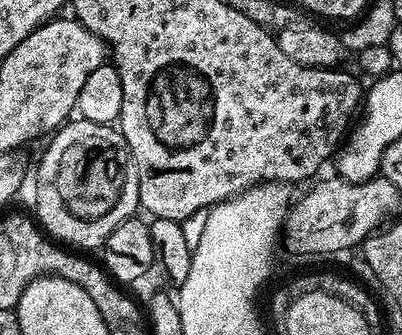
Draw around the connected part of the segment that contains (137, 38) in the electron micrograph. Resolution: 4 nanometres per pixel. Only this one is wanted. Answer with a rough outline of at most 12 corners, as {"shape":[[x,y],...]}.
{"shape":[[89,23],[140,210],[312,180],[363,103],[251,23]]}

